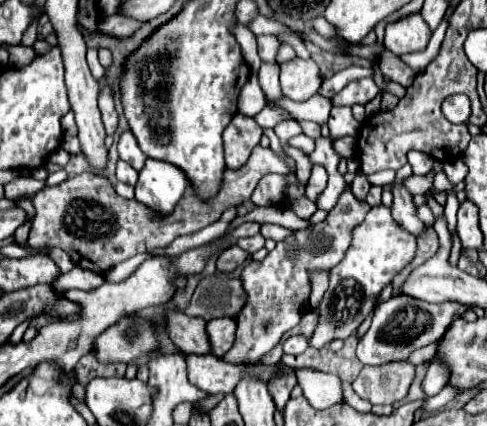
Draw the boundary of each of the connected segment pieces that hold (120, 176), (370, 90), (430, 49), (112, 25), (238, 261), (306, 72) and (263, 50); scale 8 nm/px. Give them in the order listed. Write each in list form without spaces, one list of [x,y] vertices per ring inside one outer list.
[[[119,160],[119,162],[117,162],[117,180],[135,186],[135,182],[137,182],[137,172],[135,172],[127,162]]]
[[[361,78],[355,82],[349,82],[335,98],[333,106],[353,106],[353,104],[365,104],[371,98],[375,98],[379,92],[379,86],[373,82],[373,78]]]
[[[443,20],[443,22],[439,24],[437,32],[431,36],[431,42],[427,44],[425,50],[415,52],[415,54],[405,54],[405,56],[401,56],[401,60],[405,60],[417,74],[423,72],[423,70],[437,58],[437,54],[439,54],[439,50],[441,50],[441,44],[443,44],[443,38],[445,38],[445,30],[447,30],[447,27],[447,21]]]
[[[113,14],[113,16],[105,16],[99,20],[99,30],[105,32],[105,34],[113,34],[113,36],[129,36],[133,34],[137,28],[139,28],[141,22],[137,20],[129,20],[129,18],[123,18],[119,14]]]
[[[233,244],[233,246],[225,248],[219,254],[219,258],[217,258],[217,270],[221,270],[221,272],[233,272],[237,266],[241,266],[245,262],[247,256],[249,254],[245,250],[241,250],[239,246]]]
[[[295,58],[281,64],[281,90],[287,98],[303,102],[309,100],[321,88],[321,78],[317,74],[317,64],[309,60]]]
[[[259,36],[257,44],[259,44],[259,56],[261,56],[261,60],[277,64],[277,50],[279,50],[279,46],[283,42],[277,36]]]

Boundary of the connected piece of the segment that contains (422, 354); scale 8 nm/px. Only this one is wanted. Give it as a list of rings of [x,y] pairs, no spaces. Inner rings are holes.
[[[441,337],[439,340],[423,347],[417,350],[414,350],[409,358],[407,359],[408,362],[411,362],[414,366],[418,366],[424,361],[430,361],[433,356],[435,355],[437,348],[441,342],[443,337]]]

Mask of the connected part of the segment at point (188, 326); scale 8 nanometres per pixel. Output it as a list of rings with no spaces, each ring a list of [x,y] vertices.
[[[169,308],[165,310],[165,332],[185,354],[207,354],[211,350],[203,318],[191,318],[179,310]]]

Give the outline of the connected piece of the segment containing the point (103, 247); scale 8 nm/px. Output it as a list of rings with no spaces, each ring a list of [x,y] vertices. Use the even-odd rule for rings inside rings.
[[[257,146],[245,166],[241,166],[239,170],[225,170],[219,192],[213,198],[201,200],[195,188],[189,186],[179,200],[179,206],[175,206],[175,210],[167,214],[167,218],[155,218],[155,214],[151,214],[151,210],[147,210],[135,198],[121,198],[105,176],[83,172],[57,186],[47,186],[33,196],[37,216],[33,218],[27,244],[63,248],[71,256],[75,266],[105,276],[115,264],[139,252],[167,248],[175,238],[199,232],[205,226],[217,222],[227,208],[237,208],[245,200],[249,200],[257,182],[269,172],[289,174],[291,170],[271,152],[271,148]]]

